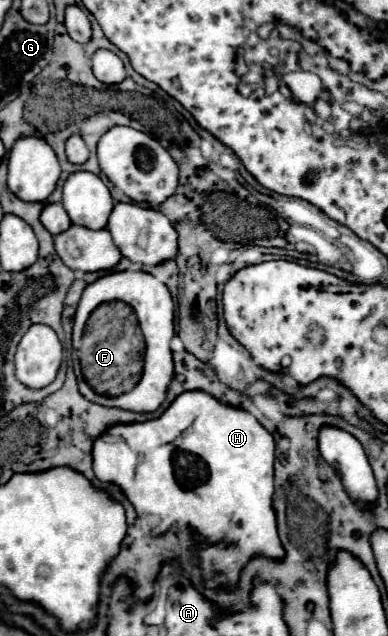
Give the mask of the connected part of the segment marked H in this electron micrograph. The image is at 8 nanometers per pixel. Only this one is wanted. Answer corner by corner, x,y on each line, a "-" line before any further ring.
196,390
196,392
182,392
164,410
164,414
160,418
156,418
156,420
130,422
130,424
114,424
114,426
110,426
102,436
98,436
94,440
92,456
94,456
94,474
96,474
96,478
102,480
102,482
118,484
124,490
124,494
128,496
128,500
136,508
138,520
140,520
142,530
146,534
158,536
158,534
166,532
170,528
170,524
174,524
174,522
186,522
186,524
194,526
196,530
200,530
212,542
212,548
200,552
202,566
204,566
204,578
206,576
222,576
228,582
228,586
234,588
236,582
238,582
238,570
252,556
256,556
256,554
264,554
264,556
270,556
270,558
282,558
284,556
284,550
280,546
278,532
276,532
276,516
272,516
274,514
274,510
272,510
272,492
274,492
274,468
272,468
274,466
274,438
272,438
272,434
250,412
246,412
242,408
228,406
228,404
220,404
208,392
200,392
200,390

